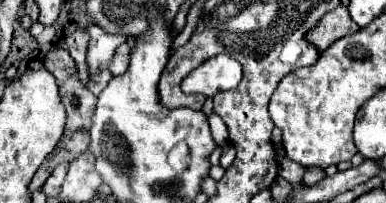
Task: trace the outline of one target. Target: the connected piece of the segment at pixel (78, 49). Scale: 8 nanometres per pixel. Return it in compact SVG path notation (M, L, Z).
M78 29L74 31L70 37L66 37L66 43L64 47L68 49L68 53L74 57L74 61L78 63L78 69L80 69L80 75L78 79L88 85L90 81L90 75L86 71L86 45L88 45L88 35L84 33L84 29Z

